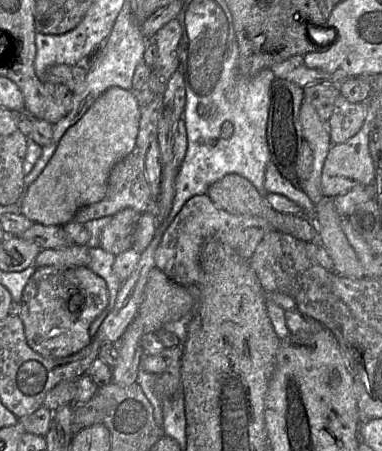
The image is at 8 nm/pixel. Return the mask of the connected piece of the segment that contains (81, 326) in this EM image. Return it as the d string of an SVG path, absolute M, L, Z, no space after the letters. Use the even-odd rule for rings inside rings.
M45 266L37 268L24 287L20 301L19 317L24 324L28 345L38 354L49 359L73 355L93 338L89 333L91 323L102 313L109 301L106 282L85 266ZM74 284L85 297L82 310L68 310L69 294L65 285Z

